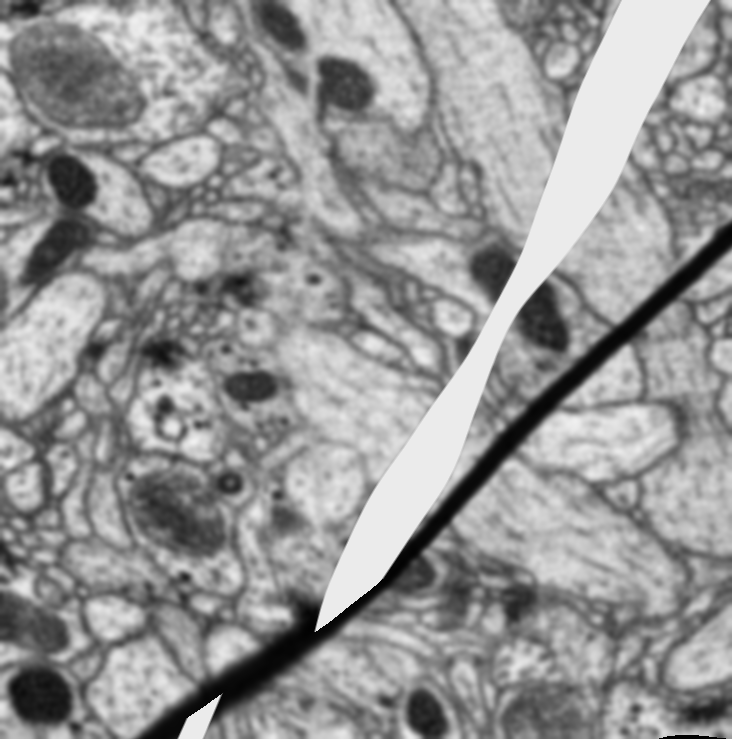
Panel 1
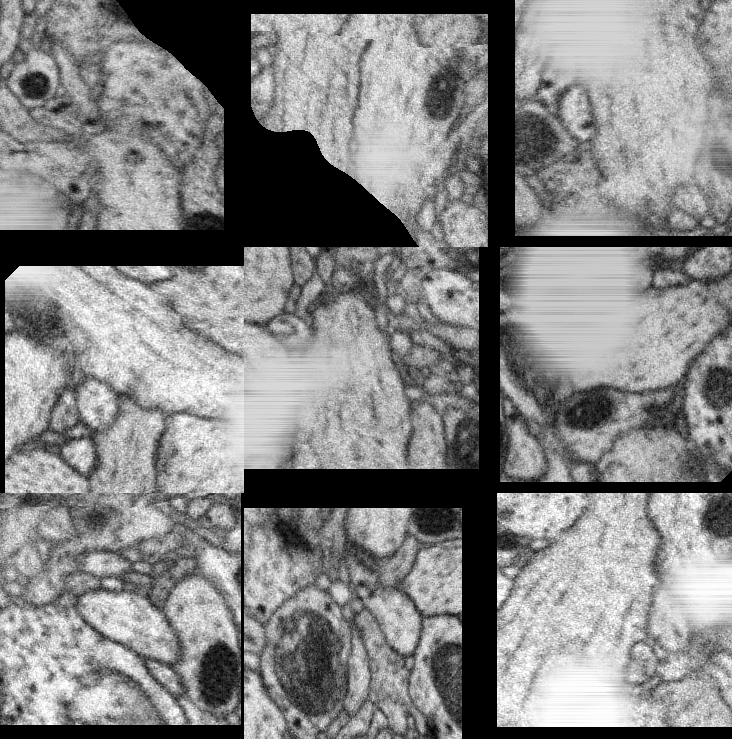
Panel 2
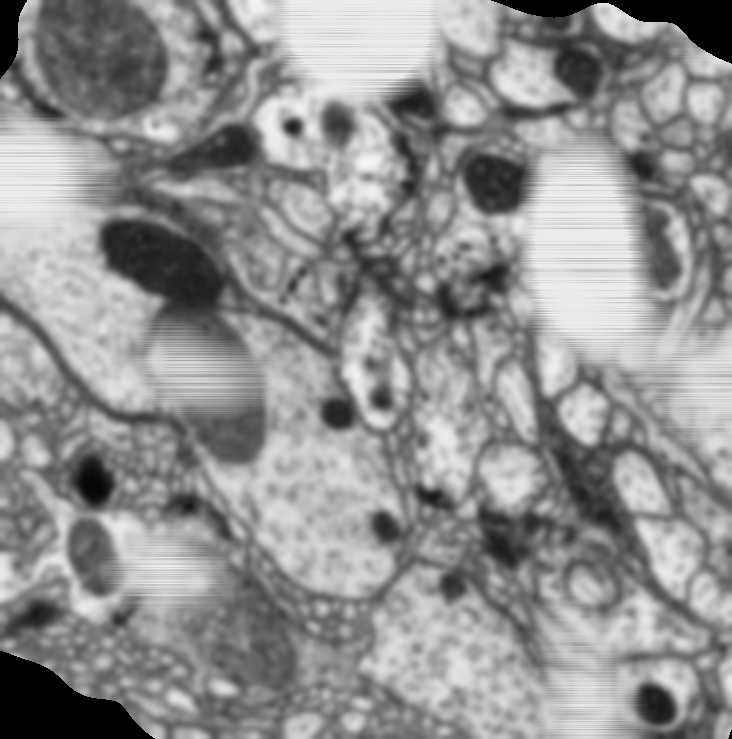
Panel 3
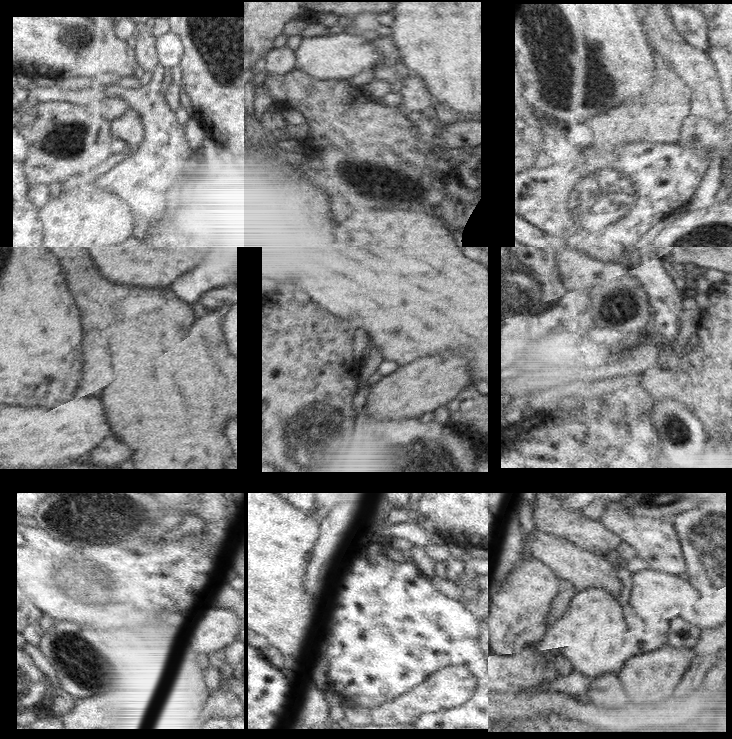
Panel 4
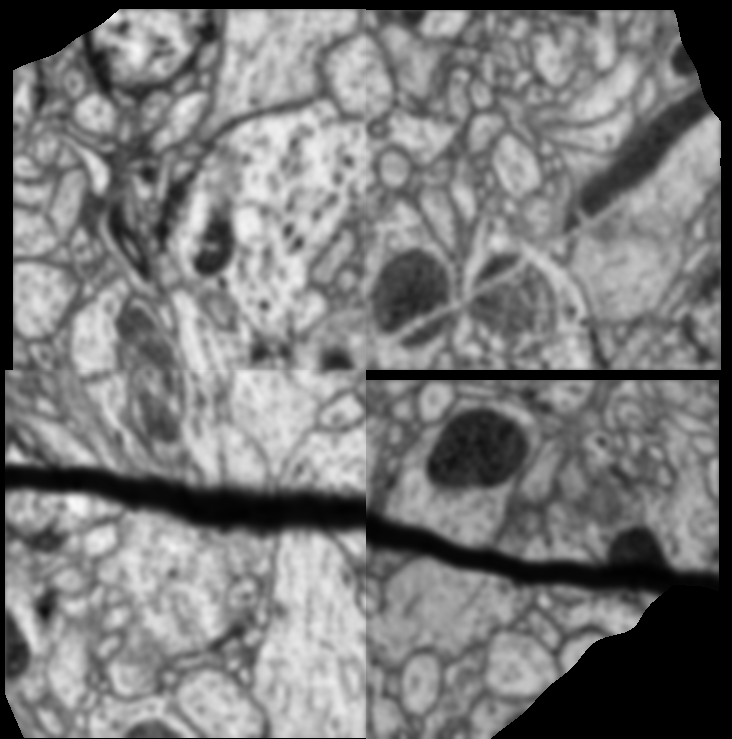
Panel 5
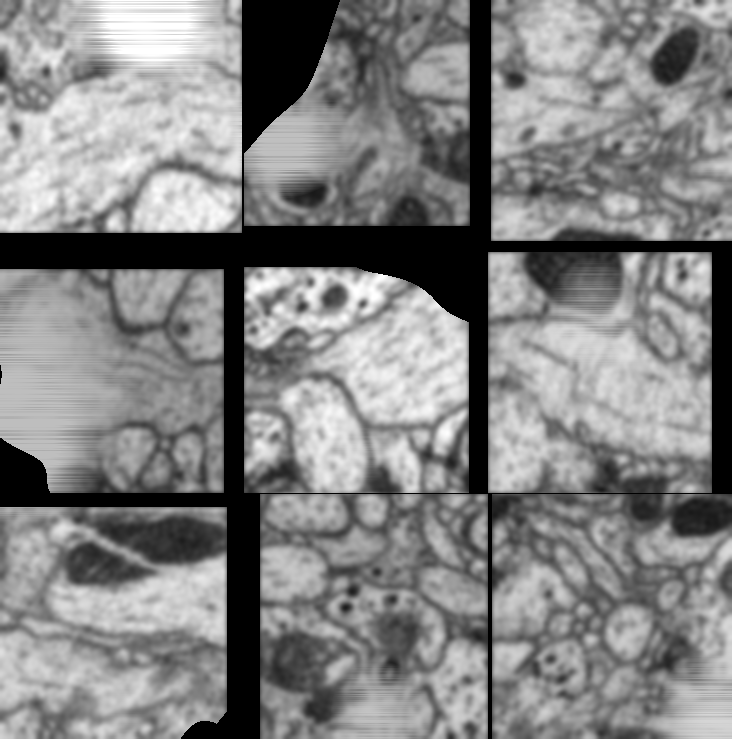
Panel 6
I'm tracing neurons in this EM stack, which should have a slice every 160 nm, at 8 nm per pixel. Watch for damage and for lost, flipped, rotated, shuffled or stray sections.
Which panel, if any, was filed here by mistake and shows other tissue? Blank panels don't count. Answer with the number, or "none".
3

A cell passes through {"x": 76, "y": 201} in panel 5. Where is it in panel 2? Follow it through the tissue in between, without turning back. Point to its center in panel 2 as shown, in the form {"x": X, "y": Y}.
{"x": 392, "y": 572}

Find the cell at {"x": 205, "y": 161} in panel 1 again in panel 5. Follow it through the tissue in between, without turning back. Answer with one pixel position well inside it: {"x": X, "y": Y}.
{"x": 517, "y": 169}

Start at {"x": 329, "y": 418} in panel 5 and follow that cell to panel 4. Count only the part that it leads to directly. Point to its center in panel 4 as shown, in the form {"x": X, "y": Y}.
{"x": 130, "y": 131}

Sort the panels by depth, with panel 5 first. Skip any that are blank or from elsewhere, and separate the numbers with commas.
5, 4, 6, 1, 2

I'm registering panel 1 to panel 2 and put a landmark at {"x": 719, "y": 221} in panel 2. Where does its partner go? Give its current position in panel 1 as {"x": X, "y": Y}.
{"x": 198, "y": 345}

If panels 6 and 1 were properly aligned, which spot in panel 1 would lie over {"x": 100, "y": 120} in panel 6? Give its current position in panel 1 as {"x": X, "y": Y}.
{"x": 562, "y": 555}

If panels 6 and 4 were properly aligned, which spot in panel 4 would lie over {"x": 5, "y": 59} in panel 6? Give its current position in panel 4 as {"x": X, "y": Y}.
{"x": 356, "y": 375}

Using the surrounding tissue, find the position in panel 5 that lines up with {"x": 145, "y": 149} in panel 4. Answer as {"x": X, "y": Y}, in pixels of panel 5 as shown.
{"x": 349, "y": 438}

